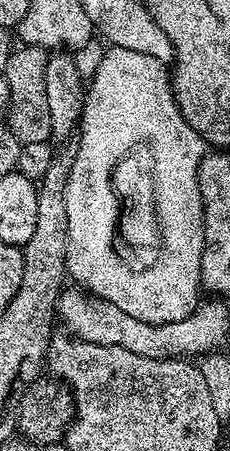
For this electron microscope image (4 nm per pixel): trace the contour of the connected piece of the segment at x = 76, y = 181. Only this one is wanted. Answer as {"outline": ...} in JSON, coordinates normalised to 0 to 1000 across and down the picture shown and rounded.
{"outline":[[[465,104],[443,120],[443,135],[426,151],[461,151],[470,142],[457,137],[496,137],[496,129],[522,129],[522,142],[496,142],[496,164],[522,164],[522,186],[504,186],[513,200],[539,204],[548,213],[548,200],[565,204],[557,213],[600,213],[600,208],[626,208],[626,222],[635,222],[635,235],[617,248],[583,248],[591,266],[600,266],[600,284],[591,284],[591,306],[622,302],[635,308],[635,319],[652,337],[670,344],[670,381],[661,379],[661,399],[670,410],[670,468],[687,472],[687,494],[696,499],[696,552],[704,561],[687,568],[687,579],[674,581],[657,594],[635,594],[622,603],[561,603],[557,596],[530,588],[522,570],[496,561],[496,532],[504,541],[504,508],[513,503],[513,483],[522,477],[522,446],[513,428],[496,421],[491,386],[496,370],[530,357],[530,346],[496,328],[478,333],[487,341],[443,341],[435,346],[400,346],[400,319],[374,328],[374,319],[335,319],[330,350],[313,366],[313,377],[296,386],[296,412],[278,412],[278,459],[296,470],[296,554],[287,557],[287,599],[300,619],[317,623],[326,632],[352,634],[370,645],[387,647],[400,656],[430,656],[452,661],[470,670],[487,670],[487,678],[522,678],[522,687],[539,687],[539,696],[574,696],[574,705],[609,705],[609,714],[643,714],[648,718],[726,718],[730,714],[783,714],[783,705],[817,705],[817,696],[835,696],[835,687],[870,670],[870,641],[878,639],[878,565],[896,552],[896,521],[887,519],[887,492],[878,490],[878,441],[870,439],[870,412],[861,410],[861,370],[878,353],[904,341],[904,322],[883,310],[870,297],[852,297],[852,288],[835,288],[835,279],[817,279],[817,271],[800,262],[800,253],[783,253],[774,242],[774,228],[757,215],[757,188],[748,184],[743,162],[730,157],[726,144],[687,135],[678,129],[661,129],[657,122],[609,120],[604,113],[539,111],[500,104]]]}

